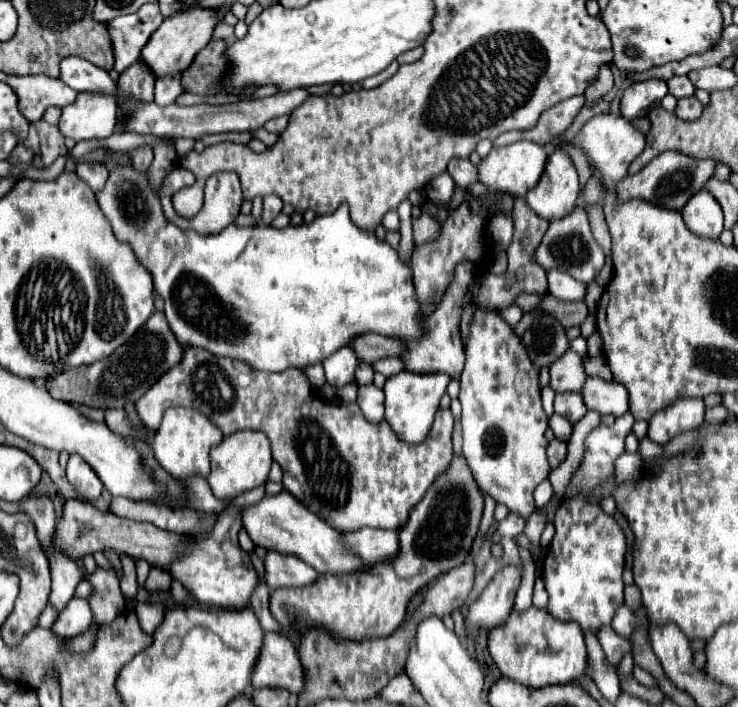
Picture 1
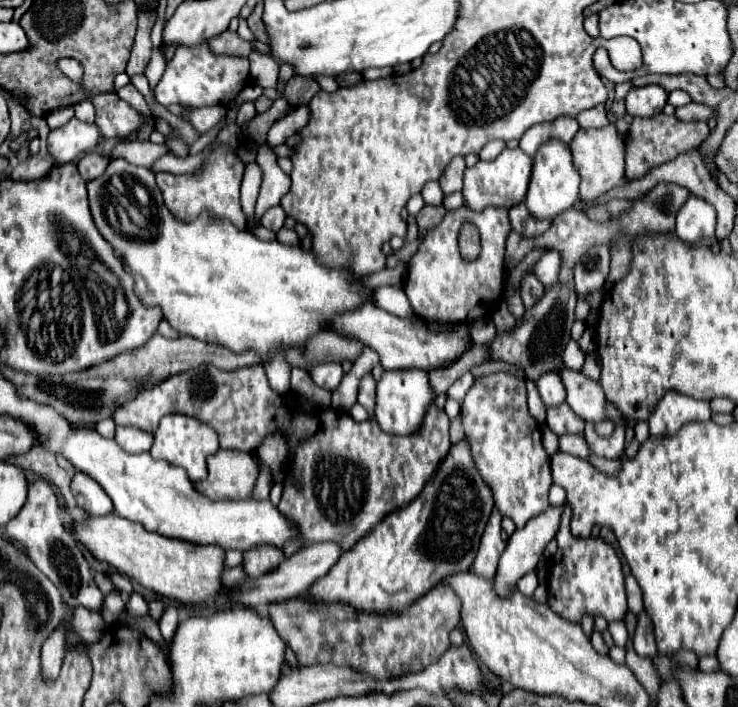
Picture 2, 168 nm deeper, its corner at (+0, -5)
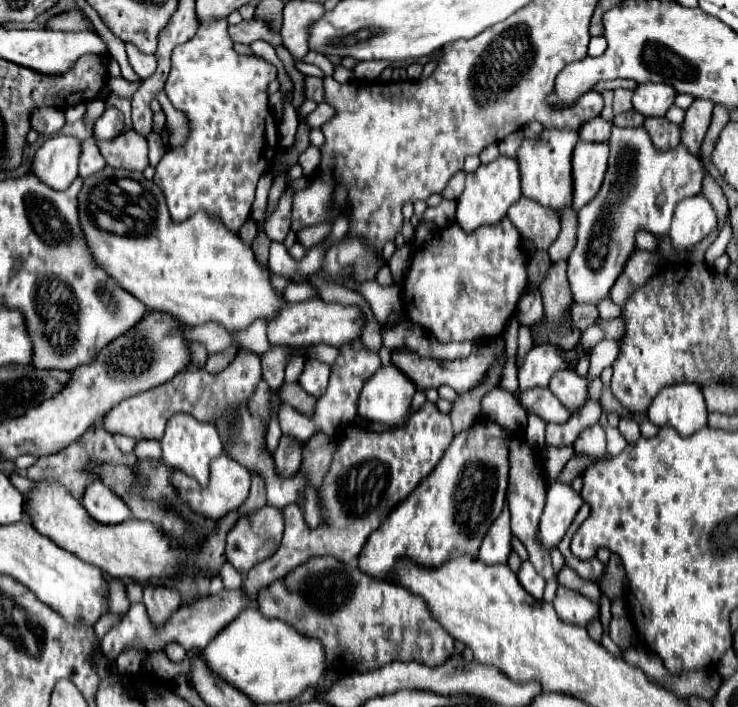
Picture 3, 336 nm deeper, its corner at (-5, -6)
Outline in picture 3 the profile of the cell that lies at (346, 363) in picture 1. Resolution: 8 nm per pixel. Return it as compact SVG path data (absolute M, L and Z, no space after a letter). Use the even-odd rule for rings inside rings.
M309 359L305 363L305 369L301 373L299 385L313 397L321 397L329 385L329 377L331 377L331 365L317 361L317 359Z

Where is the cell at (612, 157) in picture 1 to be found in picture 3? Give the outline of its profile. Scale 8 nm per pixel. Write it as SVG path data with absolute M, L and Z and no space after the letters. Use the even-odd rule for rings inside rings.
M577 143L573 151L573 209L581 209L597 195L607 167L609 143Z

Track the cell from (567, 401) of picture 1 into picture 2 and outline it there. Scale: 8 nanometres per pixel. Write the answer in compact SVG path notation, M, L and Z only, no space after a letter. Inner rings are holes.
M566 402L562 406L548 408L546 426L558 436L562 436L562 434L584 434L584 420L580 416L576 416Z

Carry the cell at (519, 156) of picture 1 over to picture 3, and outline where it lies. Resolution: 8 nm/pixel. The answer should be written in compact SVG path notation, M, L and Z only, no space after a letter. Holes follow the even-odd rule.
M499 155L495 161L481 165L477 171L467 173L467 185L461 197L457 199L457 223L465 231L473 231L481 225L491 225L501 221L509 207L521 199L521 173L519 173L519 161L511 157Z

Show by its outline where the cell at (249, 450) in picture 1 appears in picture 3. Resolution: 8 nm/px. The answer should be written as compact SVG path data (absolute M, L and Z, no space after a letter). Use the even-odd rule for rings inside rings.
M221 453L217 459L213 459L211 481L207 487L199 487L199 483L193 477L189 477L181 471L177 471L177 475L173 475L173 479L177 479L177 487L181 487L181 499L185 499L189 503L189 507L193 507L193 511L201 511L201 515L213 515L213 519L223 517L229 511L235 511L247 499L249 487L251 487L249 469L225 453Z

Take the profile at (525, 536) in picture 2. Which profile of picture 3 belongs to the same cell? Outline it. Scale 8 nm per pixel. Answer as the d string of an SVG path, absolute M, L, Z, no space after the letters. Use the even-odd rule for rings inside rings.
M553 483L549 487L549 499L543 509L537 541L545 549L557 547L561 537L565 535L569 523L573 521L573 515L579 511L583 499L565 483Z

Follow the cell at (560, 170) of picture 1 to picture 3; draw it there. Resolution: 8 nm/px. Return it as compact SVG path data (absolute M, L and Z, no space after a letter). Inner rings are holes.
M543 131L537 139L525 139L517 161L521 163L521 191L525 197L561 211L573 201L573 169L571 157L579 141L577 131Z

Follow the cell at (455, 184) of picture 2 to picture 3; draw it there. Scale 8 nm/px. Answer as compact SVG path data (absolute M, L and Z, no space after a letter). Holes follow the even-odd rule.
M459 171L455 177L449 179L449 183L447 183L447 187L443 189L441 195L445 199L459 199L463 189L465 189L465 171Z

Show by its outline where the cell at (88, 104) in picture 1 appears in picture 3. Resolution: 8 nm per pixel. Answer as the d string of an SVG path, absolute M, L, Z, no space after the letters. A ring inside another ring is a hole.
M53 135L35 153L33 173L53 189L67 189L77 177L81 141L73 135Z

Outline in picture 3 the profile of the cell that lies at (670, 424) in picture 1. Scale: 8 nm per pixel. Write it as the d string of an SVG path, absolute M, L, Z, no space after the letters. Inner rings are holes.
M673 385L665 387L653 399L647 417L657 427L673 427L681 435L691 435L699 427L707 425L709 411L697 385Z

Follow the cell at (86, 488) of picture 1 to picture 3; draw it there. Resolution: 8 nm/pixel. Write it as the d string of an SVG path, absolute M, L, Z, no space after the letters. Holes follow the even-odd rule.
M93 481L83 495L83 507L101 523L121 523L131 517L125 501L121 501L103 481Z

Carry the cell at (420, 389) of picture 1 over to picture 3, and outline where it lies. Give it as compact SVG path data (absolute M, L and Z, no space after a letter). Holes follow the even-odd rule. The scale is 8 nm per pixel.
M393 365L381 367L361 391L359 415L399 429L411 417L415 391L415 383L401 369Z

